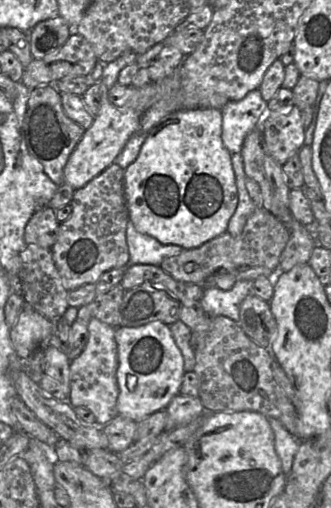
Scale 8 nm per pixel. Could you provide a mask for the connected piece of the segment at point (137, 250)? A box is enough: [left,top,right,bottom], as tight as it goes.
[126,219,184,266]

